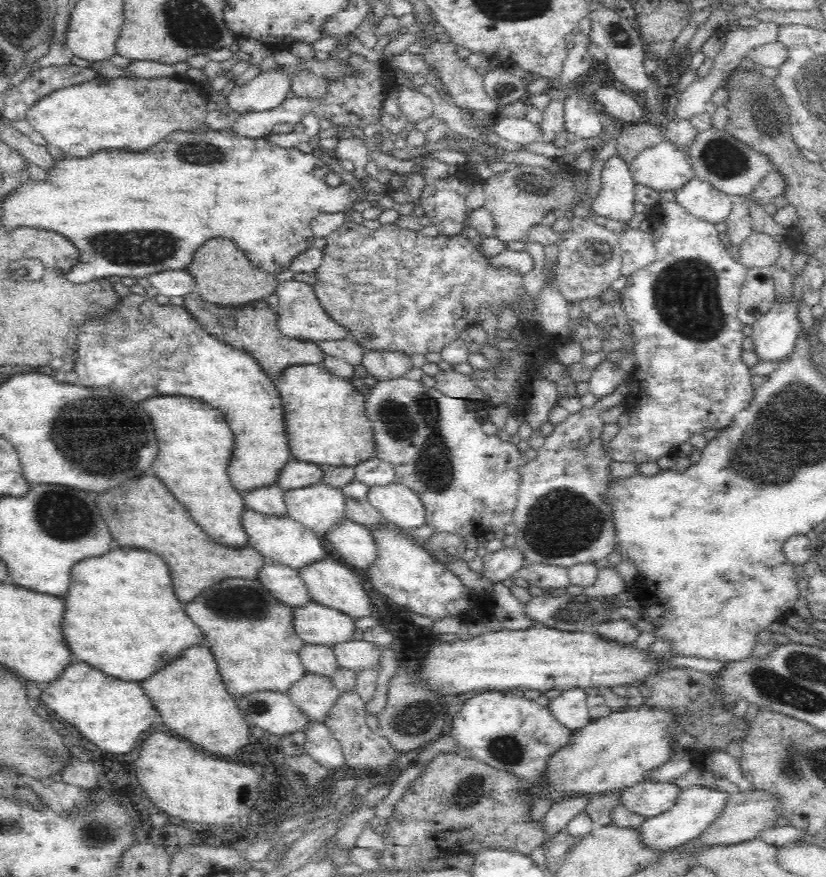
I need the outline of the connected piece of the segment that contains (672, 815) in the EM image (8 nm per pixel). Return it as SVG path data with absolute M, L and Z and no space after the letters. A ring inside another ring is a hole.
M700 786L679 791L669 810L642 822L637 831L636 844L640 845L640 849L646 849L648 853L656 854L682 846L685 842L704 833L704 830L721 812L726 796L726 793L720 792L718 789L708 789Z

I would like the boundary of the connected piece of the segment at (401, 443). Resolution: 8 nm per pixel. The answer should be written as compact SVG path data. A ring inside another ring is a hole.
M404 377L394 380L379 380L373 386L371 395L366 398L366 414L371 420L373 439L376 445L377 457L384 462L390 463L395 468L396 479L400 484L404 484L407 488L419 494L424 508L426 508L427 523L434 527L437 532L455 532L466 537L467 535L483 535L486 536L487 529L503 529L506 524L513 522L513 512L517 505L518 491L520 484L524 478L520 471L524 465L529 463L528 459L522 454L516 445L507 441L501 441L497 435L487 435L482 431L482 425L476 422L474 413L468 409L469 399L452 398L438 394L436 396L427 396L426 386L420 381L406 379Z

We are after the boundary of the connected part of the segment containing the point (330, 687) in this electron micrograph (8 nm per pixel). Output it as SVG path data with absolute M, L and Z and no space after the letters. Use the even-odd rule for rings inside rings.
M308 673L291 690L292 703L309 719L310 724L326 724L332 718L332 710L341 698L341 693L331 678Z

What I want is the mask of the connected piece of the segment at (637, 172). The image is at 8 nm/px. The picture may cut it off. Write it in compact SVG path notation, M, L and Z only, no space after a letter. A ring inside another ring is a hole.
M666 138L640 153L629 166L634 182L660 192L680 192L696 176L688 155Z

